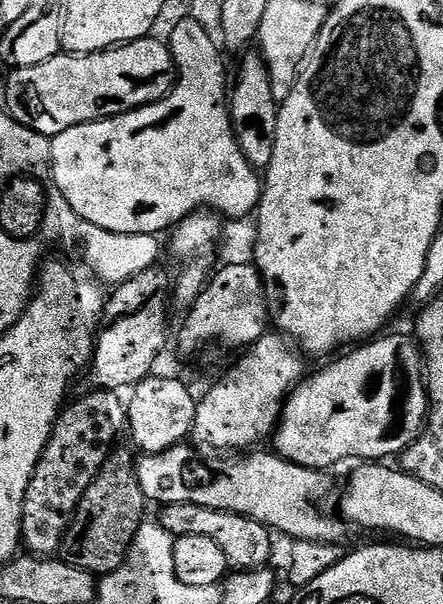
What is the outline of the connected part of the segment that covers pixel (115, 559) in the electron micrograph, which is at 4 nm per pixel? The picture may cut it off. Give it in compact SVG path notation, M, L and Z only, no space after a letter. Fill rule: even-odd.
M120 448L114 449L109 459L101 465L101 471L95 476L91 488L87 488L83 500L79 500L79 508L73 513L73 519L61 544L60 561L71 564L75 568L83 568L94 576L104 576L110 574L112 570L119 569L128 554L132 540L135 539L136 530L140 528L146 517L145 509L147 503L139 488L134 455L131 456Z

